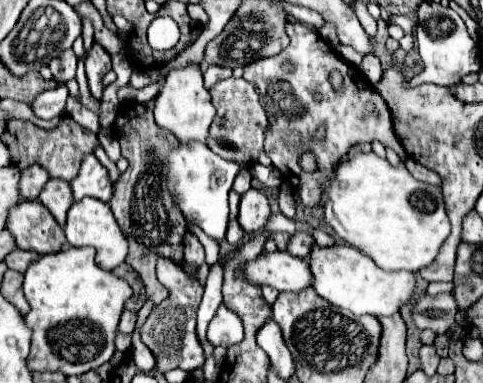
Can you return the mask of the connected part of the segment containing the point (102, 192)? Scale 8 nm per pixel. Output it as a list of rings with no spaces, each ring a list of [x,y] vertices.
[[[87,154],[83,158],[79,176],[71,182],[71,188],[75,202],[79,202],[85,196],[109,202],[113,196],[113,184],[109,180],[109,172],[105,166],[101,166],[101,162],[93,154]]]

